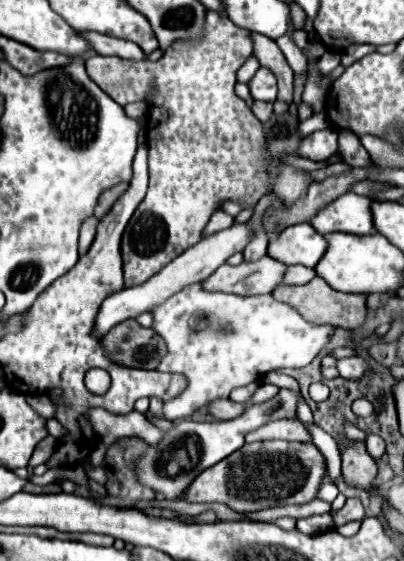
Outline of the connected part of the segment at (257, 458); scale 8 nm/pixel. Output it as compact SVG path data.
M282 439L246 443L240 451L236 451L236 455L224 459L224 463L216 463L216 467L204 471L204 475L200 475L200 479L196 479L196 483L192 483L192 487L186 491L184 499L192 503L226 503L238 513L300 505L316 497L324 471L326 461L316 445Z

